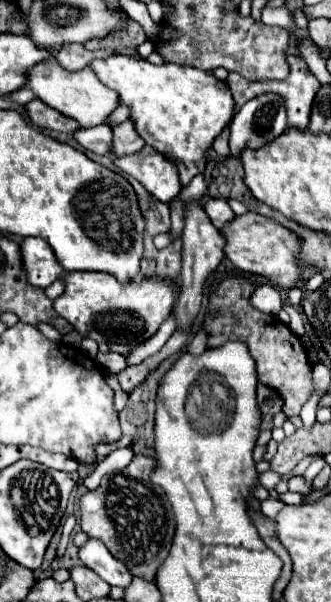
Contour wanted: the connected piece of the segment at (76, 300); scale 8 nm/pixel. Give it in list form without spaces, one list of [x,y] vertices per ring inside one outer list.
[[[64,271],[60,281],[64,283],[64,293],[54,299],[54,309],[60,317],[64,317],[82,337],[90,337],[96,343],[106,343],[112,351],[128,355],[136,345],[150,339],[162,321],[170,315],[174,305],[174,291],[176,285],[170,281],[156,281],[156,279],[134,279],[132,283],[118,283],[116,277],[108,273],[84,273],[84,271]]]

